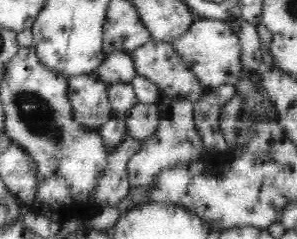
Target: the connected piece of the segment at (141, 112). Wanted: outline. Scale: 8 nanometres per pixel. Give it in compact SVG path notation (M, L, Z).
M136 103L127 115L127 138L136 141L148 140L159 126L160 110L157 103Z

